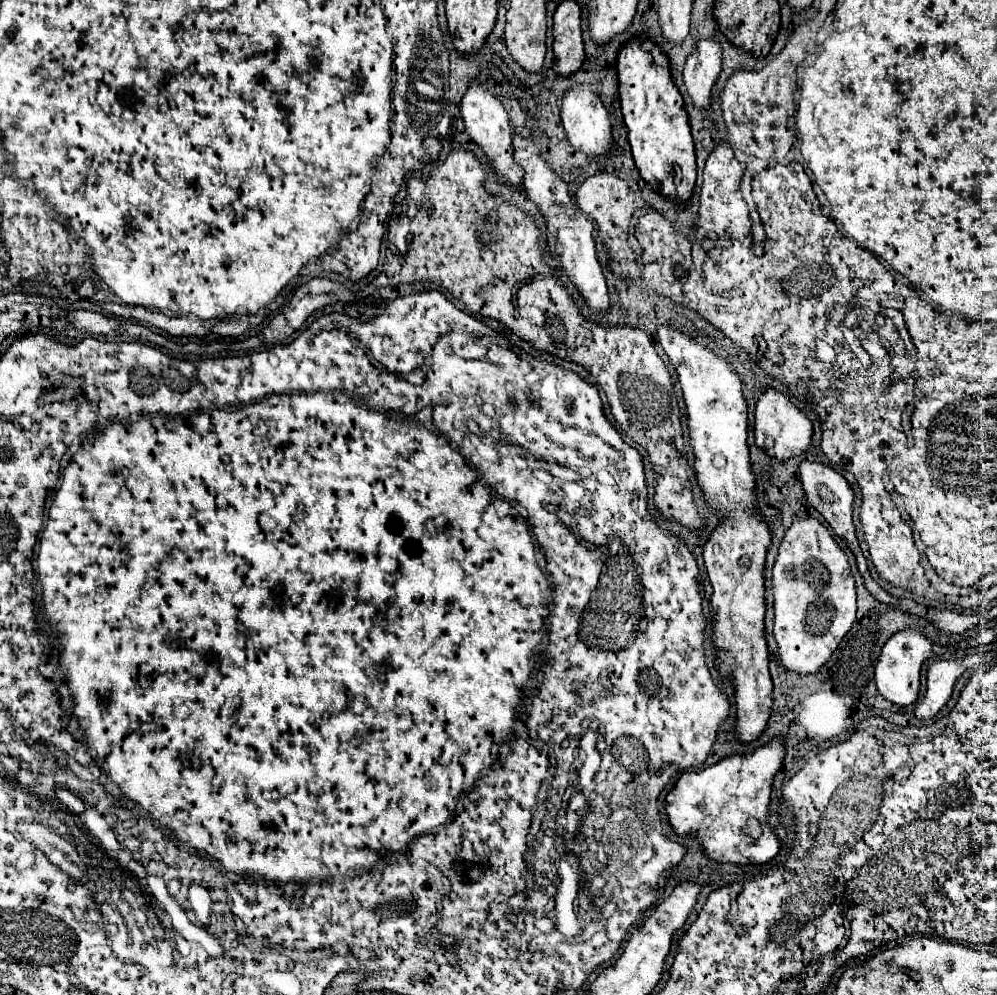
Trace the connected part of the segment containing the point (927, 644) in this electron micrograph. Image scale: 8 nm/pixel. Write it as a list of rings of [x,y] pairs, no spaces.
[[[907,627],[899,633],[895,633],[885,647],[881,649],[881,657],[879,663],[875,667],[875,683],[879,693],[889,699],[895,705],[911,705],[917,701],[919,697],[919,687],[921,687],[921,665],[925,659],[943,653],[943,645],[937,645],[935,641],[931,641],[923,631]]]

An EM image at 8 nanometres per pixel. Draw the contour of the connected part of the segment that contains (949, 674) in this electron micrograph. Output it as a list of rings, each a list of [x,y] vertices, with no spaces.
[[[953,659],[933,661],[927,669],[925,699],[917,705],[915,715],[921,719],[935,717],[939,713],[939,709],[951,699],[953,685],[961,677],[963,671],[965,671],[965,665],[961,661],[953,661]]]

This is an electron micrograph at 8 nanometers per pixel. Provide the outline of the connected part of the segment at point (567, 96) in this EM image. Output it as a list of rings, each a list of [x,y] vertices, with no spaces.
[[[579,83],[573,89],[567,89],[563,93],[561,101],[561,121],[567,133],[569,143],[587,155],[605,155],[611,147],[611,121],[609,111],[605,109],[601,97],[597,91],[591,89],[589,83]]]

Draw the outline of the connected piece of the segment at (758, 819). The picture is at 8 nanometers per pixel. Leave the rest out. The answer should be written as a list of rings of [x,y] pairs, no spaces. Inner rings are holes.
[[[775,737],[751,753],[731,755],[707,769],[683,773],[665,797],[665,809],[673,831],[699,837],[707,857],[723,863],[761,865],[773,859],[779,853],[781,841],[767,823],[767,811],[773,777],[781,769],[785,753],[785,741]]]

